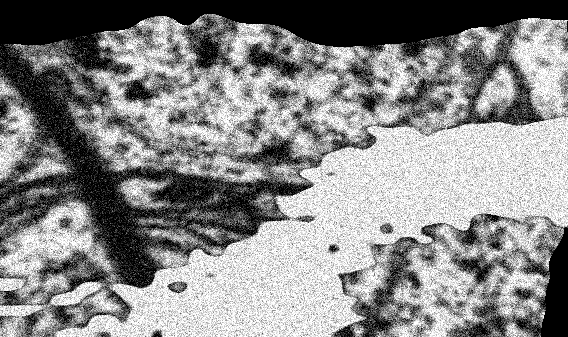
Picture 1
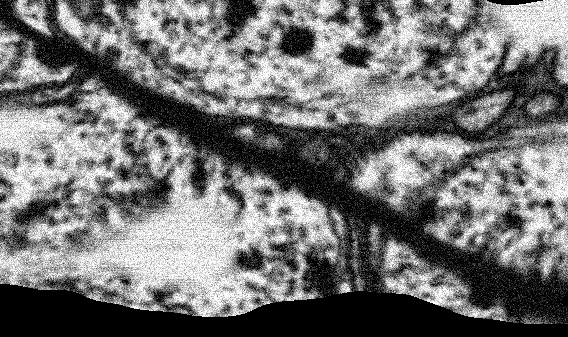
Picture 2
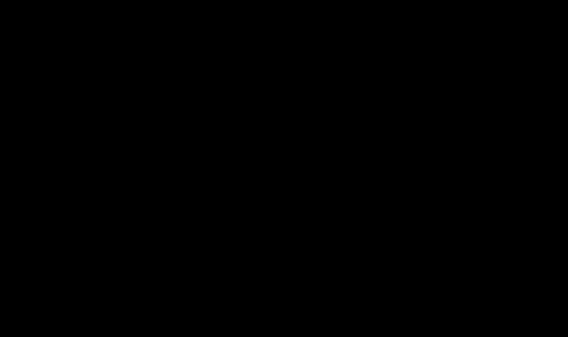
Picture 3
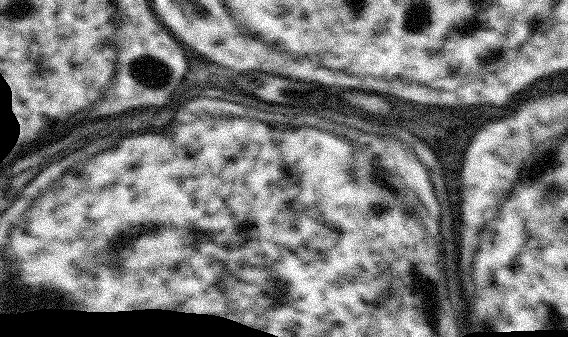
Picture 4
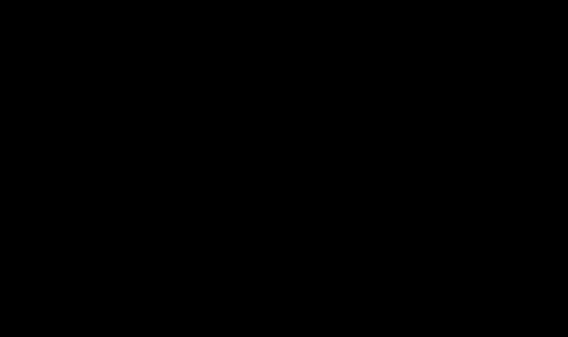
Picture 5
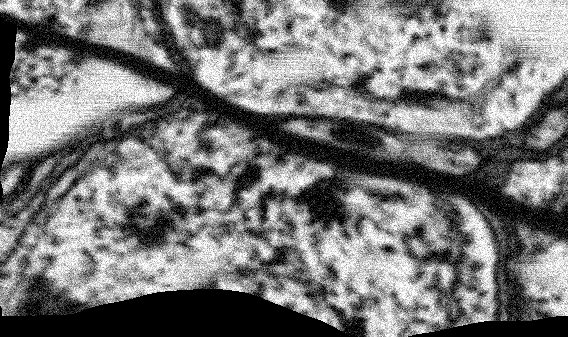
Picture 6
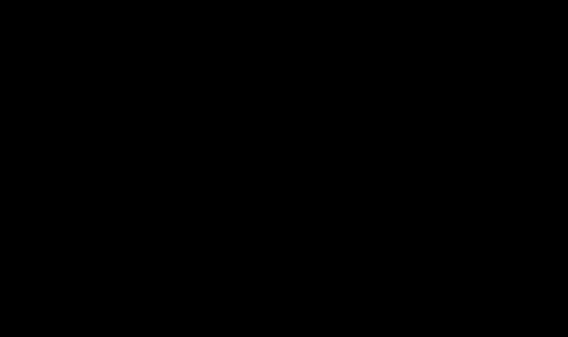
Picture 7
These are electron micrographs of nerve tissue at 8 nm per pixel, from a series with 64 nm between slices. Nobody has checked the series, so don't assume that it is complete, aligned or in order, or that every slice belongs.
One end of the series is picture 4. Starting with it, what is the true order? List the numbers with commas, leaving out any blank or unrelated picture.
4, 2, 1, 6

